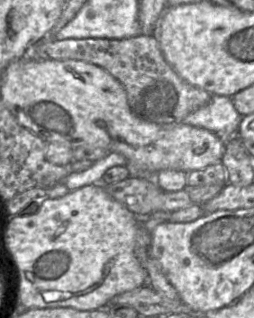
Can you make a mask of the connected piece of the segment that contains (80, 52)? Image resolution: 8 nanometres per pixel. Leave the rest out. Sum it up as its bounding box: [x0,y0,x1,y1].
[36,35,212,123]

